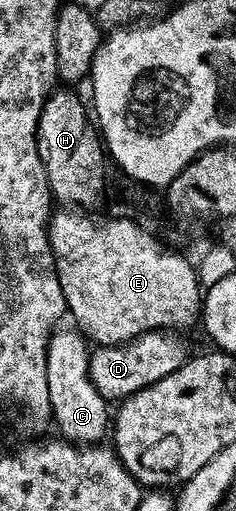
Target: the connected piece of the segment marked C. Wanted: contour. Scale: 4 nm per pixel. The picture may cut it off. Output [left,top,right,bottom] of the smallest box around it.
[47,327,111,446]

